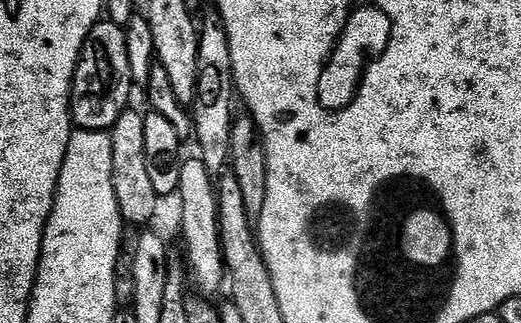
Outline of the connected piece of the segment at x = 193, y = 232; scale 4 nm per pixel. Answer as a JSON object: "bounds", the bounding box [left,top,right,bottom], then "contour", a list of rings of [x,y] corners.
{"bounds":[176,157,226,297],"contour":[[[199,157],[180,164],[179,185],[176,198],[181,199],[181,239],[185,242],[185,259],[193,274],[193,283],[200,294],[213,297],[226,278],[225,261],[221,258],[221,227],[217,223],[217,187],[210,168]]]}

